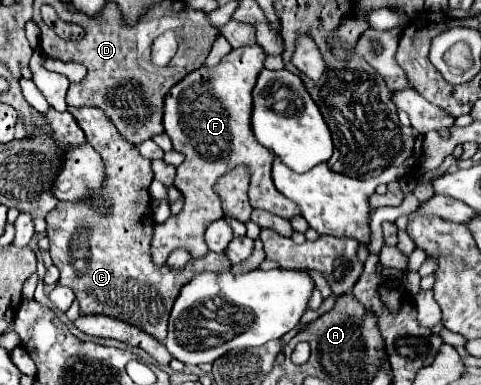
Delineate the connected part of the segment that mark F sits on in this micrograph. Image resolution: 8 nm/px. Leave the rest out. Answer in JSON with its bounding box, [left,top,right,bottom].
[152,44,300,264]

